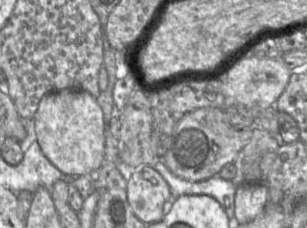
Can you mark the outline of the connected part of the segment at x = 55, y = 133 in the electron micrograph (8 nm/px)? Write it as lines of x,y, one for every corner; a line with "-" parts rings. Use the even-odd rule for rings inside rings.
64,89
42,97
34,131
43,154
65,177
94,175
105,159
104,118
97,98
81,89

